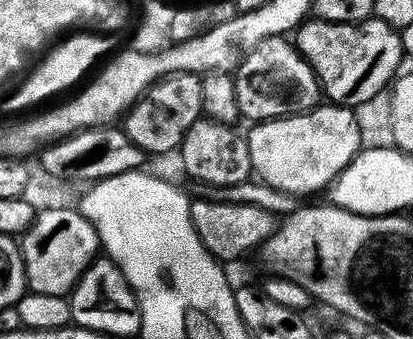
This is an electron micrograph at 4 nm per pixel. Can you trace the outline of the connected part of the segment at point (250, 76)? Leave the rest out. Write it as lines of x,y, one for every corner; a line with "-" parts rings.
284,35
260,40
236,67
237,81
232,81
232,92
240,115
250,116
250,121
260,122
289,113
308,111
320,103
320,85
316,81
313,69
306,64
296,47
285,40
287,39

